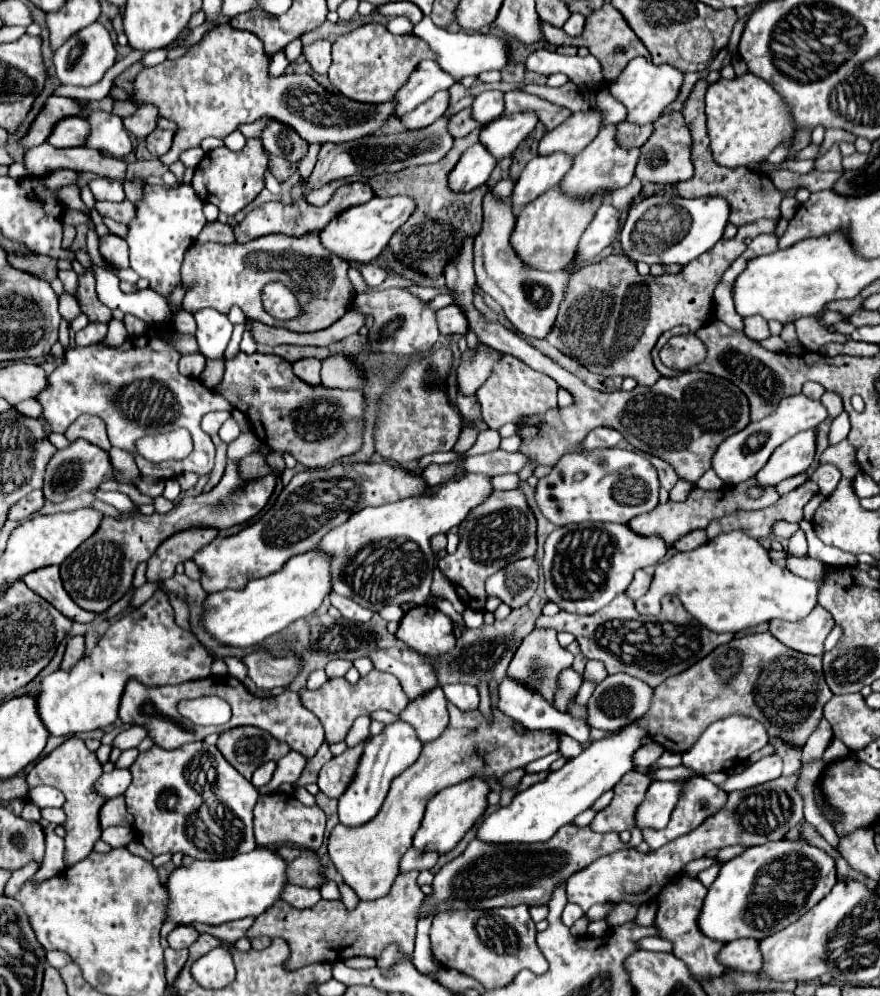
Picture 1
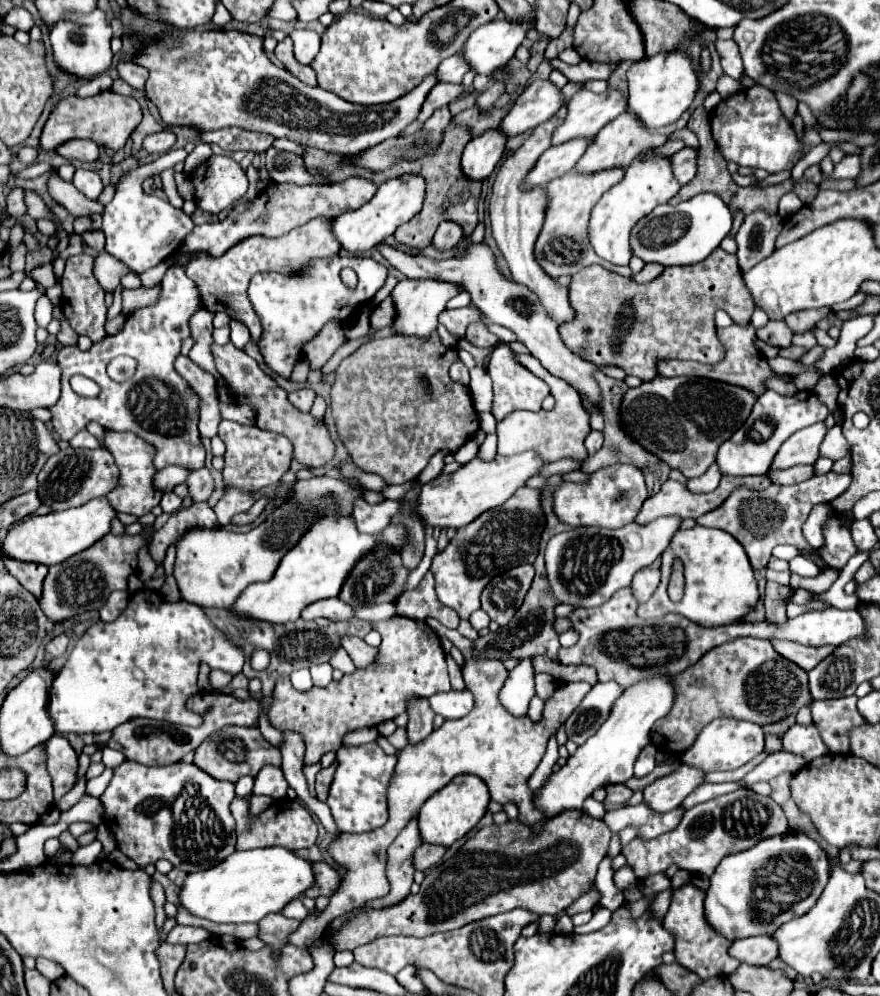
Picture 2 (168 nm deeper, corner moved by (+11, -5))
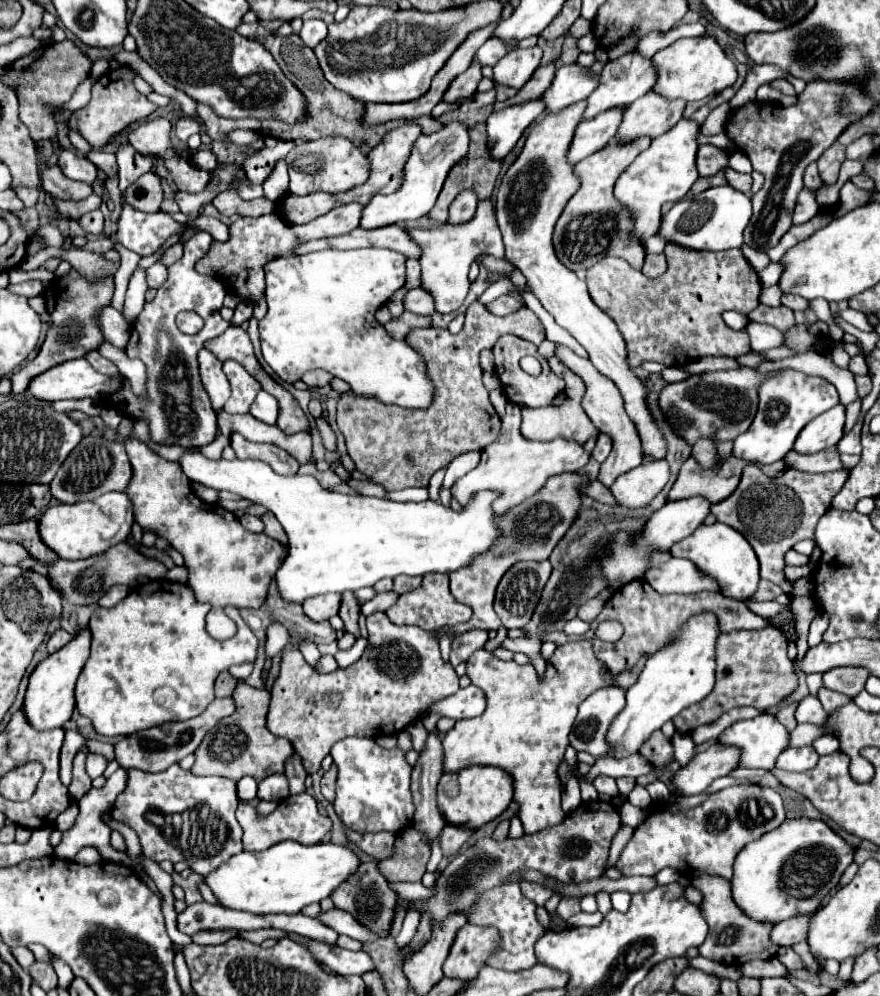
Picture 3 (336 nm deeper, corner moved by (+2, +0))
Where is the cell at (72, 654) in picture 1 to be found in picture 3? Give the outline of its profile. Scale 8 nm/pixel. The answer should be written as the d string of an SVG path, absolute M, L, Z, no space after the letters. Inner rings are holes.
M58 629L50 639L48 639L48 653L54 653L54 651L58 651L58 649L62 649L68 641L72 639L72 635L68 633L68 631L64 631L64 629Z

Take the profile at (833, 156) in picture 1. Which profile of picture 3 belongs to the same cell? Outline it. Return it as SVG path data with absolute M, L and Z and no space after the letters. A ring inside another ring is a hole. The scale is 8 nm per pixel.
M810 163L810 167L806 167L806 171L804 171L804 185L806 185L808 189L812 189L812 191L816 191L816 189L822 187L822 179L820 179L820 175L818 175L816 163Z

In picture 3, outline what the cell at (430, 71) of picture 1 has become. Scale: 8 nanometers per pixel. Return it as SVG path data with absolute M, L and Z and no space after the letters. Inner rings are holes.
M488 39L480 49L478 49L478 53L474 55L474 59L476 61L480 61L482 65L490 65L490 67L494 67L504 55L508 55L510 51L514 51L516 47L506 47L506 43L502 43L502 39Z

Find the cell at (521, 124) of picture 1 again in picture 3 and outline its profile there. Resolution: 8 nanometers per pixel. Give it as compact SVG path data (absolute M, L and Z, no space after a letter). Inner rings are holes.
M578 63L564 65L556 71L554 83L544 93L546 109L550 113L562 111L576 101L588 99L594 87L598 87L598 75L592 75L586 67L580 67Z

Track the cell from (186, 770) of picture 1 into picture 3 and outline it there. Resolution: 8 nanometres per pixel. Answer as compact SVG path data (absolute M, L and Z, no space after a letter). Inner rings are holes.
M172 765L160 773L146 773L146 771L130 769L126 791L118 795L112 807L112 817L130 825L138 833L140 845L146 857L158 863L164 859L170 859L172 863L186 861L194 873L206 877L210 871L226 863L232 855L238 855L242 851L242 827L234 817L236 807L238 807L236 783L232 779L196 777L190 771L180 769L180 765Z

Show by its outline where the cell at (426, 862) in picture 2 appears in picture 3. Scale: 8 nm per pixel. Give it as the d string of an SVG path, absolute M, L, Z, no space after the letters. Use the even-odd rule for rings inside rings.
M448 823L448 825L444 827L442 835L440 835L440 845L442 845L444 855L446 855L446 857L454 857L454 855L462 849L462 845L470 839L472 833L474 833L474 831L466 831L464 827L454 827L454 825Z

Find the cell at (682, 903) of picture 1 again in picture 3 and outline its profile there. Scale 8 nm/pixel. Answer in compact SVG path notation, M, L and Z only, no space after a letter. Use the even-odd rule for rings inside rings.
M702 875L692 879L692 885L696 889L702 891L704 895L704 903L700 905L710 931L706 941L700 945L700 955L718 963L726 963L726 965L744 965L746 961L758 959L758 955L762 955L762 947L778 947L776 943L770 943L770 931L772 931L772 923L762 923L762 921L754 921L750 919L732 899L732 891L730 891L730 881L722 879L722 877L710 877L710 875ZM724 931L726 931L726 947L724 947ZM726 953L726 957L724 957Z

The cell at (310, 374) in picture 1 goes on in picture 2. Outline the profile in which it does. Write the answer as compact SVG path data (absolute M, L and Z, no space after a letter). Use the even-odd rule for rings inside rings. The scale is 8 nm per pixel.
M299 388L299 390L293 390L289 392L289 400L303 412L309 412L311 410L311 404L315 400L315 392L311 388Z

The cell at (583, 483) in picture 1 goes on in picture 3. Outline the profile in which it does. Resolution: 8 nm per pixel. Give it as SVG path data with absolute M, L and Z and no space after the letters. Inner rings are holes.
M664 459L642 463L640 467L620 475L610 491L620 505L628 509L640 509L646 507L664 489L668 479L670 467Z

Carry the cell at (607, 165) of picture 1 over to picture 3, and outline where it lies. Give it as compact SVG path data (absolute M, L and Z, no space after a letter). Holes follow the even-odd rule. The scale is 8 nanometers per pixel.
M650 91L624 111L624 119L614 141L632 141L642 135L654 139L670 131L682 119L684 109L686 101L666 101L666 97Z

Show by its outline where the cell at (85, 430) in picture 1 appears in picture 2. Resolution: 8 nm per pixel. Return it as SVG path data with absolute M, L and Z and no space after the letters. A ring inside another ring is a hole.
M87 430L77 432L77 436L73 436L69 440L69 444L71 444L71 448L99 448L97 438L93 434L89 434Z

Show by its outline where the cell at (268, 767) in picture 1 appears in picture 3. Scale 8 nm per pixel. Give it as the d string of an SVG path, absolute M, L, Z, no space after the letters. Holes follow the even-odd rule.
M242 777L240 781L236 781L236 795L242 803L254 803L256 791L258 791L258 783L250 777Z

